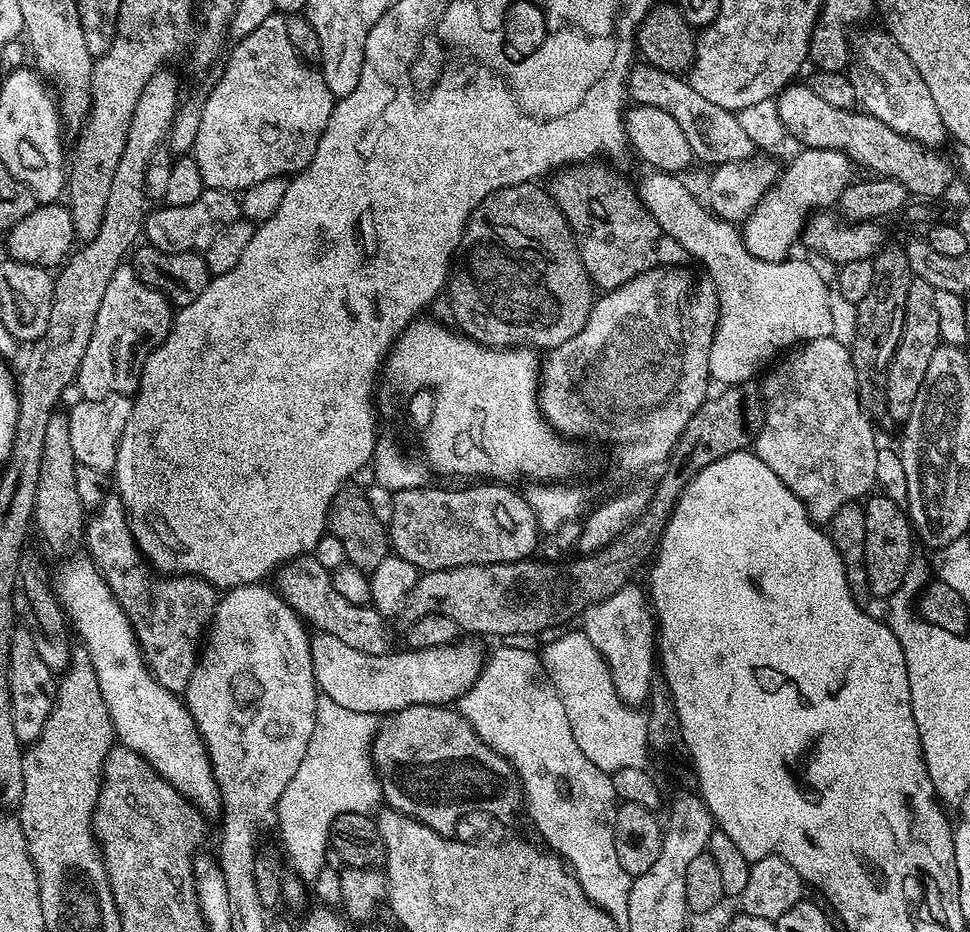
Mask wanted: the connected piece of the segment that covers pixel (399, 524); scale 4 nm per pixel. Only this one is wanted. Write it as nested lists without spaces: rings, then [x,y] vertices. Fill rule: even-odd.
[[[472,482],[469,488],[430,488],[398,490],[391,493],[392,540],[397,549],[412,554],[416,544],[428,551],[436,568],[455,568],[458,564],[509,564],[512,560],[527,560],[536,548],[538,521],[536,511],[504,482]]]

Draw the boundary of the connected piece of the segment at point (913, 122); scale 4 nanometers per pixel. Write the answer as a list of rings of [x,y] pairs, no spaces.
[[[873,32],[870,36],[860,37],[858,46],[861,51],[850,80],[855,92],[865,104],[863,107],[867,115],[886,122],[891,129],[898,129],[920,143],[939,147],[939,143],[946,136],[946,130],[948,131],[947,123],[925,80],[921,78],[920,72],[913,66],[912,60],[900,44],[887,39],[883,34]]]

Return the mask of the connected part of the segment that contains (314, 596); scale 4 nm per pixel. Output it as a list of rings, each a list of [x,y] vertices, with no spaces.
[[[300,556],[289,561],[281,569],[279,576],[278,584],[286,590],[285,601],[301,617],[313,620],[320,632],[328,632],[334,638],[346,642],[346,646],[350,646],[353,652],[367,652],[369,656],[379,656],[389,651],[385,613],[379,612],[371,603],[356,605],[344,598],[334,588],[332,573],[315,557]]]

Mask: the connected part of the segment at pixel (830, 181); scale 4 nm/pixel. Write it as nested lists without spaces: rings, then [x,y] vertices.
[[[805,147],[792,160],[792,165],[780,176],[780,181],[773,183],[768,191],[760,196],[760,224],[745,223],[742,228],[744,245],[748,252],[759,260],[783,260],[789,255],[788,247],[797,243],[801,233],[806,208],[815,202],[816,196],[829,196],[832,202],[839,201],[849,187],[848,179],[852,176],[853,161],[845,152],[834,148]]]

